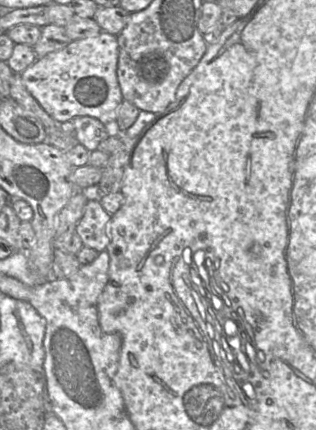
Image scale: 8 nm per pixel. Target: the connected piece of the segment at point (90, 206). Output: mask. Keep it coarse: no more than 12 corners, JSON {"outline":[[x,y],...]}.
{"outline":[[91,194],[76,233],[85,247],[104,252],[111,217]]}

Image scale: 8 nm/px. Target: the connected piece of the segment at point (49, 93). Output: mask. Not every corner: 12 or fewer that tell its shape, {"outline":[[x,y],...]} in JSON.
{"outline":[[102,30],[20,77],[57,122],[108,131],[124,100],[117,36]]}

